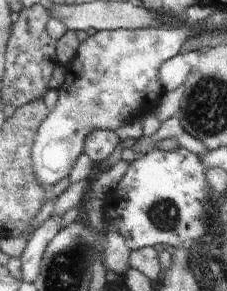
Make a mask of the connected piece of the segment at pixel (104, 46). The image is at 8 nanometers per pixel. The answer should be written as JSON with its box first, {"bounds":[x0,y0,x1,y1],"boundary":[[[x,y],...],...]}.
{"bounds":[32,26,192,188],"boundary":[[[150,26],[139,30],[117,29],[102,30],[80,44],[76,59],[66,66],[66,77],[62,87],[58,89],[59,99],[49,117],[38,130],[34,149],[32,150],[34,174],[42,188],[50,188],[70,176],[76,160],[85,150],[86,138],[90,132],[110,130],[116,132],[124,124],[136,121],[138,116],[152,113],[158,106],[160,96],[164,96],[165,87],[161,85],[160,72],[162,64],[181,54],[182,45],[192,36],[190,28],[184,26],[172,28],[171,26]]]}

